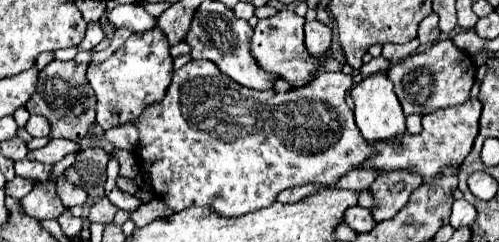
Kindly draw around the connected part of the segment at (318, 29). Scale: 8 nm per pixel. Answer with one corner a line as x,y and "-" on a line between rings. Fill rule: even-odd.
312,20
312,22
306,22
306,36
304,36
304,46
306,46
306,52
312,56
312,58
318,58
322,56
328,48
330,48
330,40
332,40
332,30
326,28
324,24
320,24
318,20

